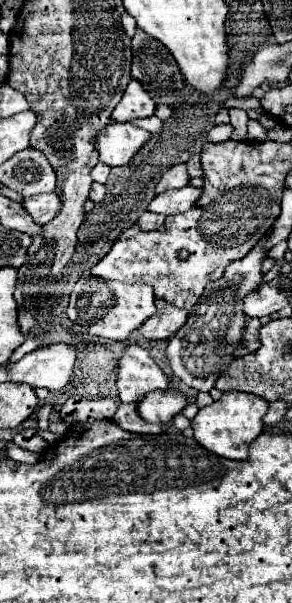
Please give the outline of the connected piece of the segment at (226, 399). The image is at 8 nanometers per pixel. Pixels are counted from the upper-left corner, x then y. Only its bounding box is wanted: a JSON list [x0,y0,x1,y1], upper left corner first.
[191,391,267,459]

